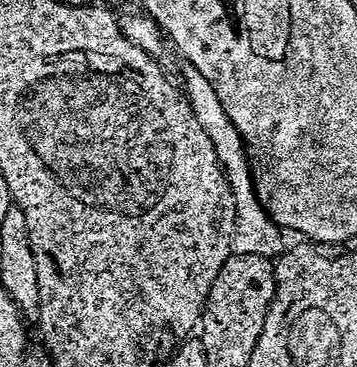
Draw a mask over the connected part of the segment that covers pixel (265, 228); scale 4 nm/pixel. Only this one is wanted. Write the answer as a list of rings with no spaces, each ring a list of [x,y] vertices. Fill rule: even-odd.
[[[183,61],[181,65],[184,97],[190,103],[196,120],[200,120],[200,128],[208,132],[208,140],[212,140],[212,148],[216,148],[216,156],[226,174],[236,204],[236,220],[230,249],[236,254],[277,259],[284,249],[282,243],[284,234],[266,215],[266,210],[256,196],[254,175],[250,173],[250,159],[246,156],[246,145],[242,142],[242,137],[236,126],[232,124],[232,120],[228,120],[228,112],[224,112],[224,104],[220,104],[220,96],[216,96],[216,88],[212,88],[212,84],[208,84],[208,80],[204,80],[204,76],[200,76],[200,72],[190,62]]]

